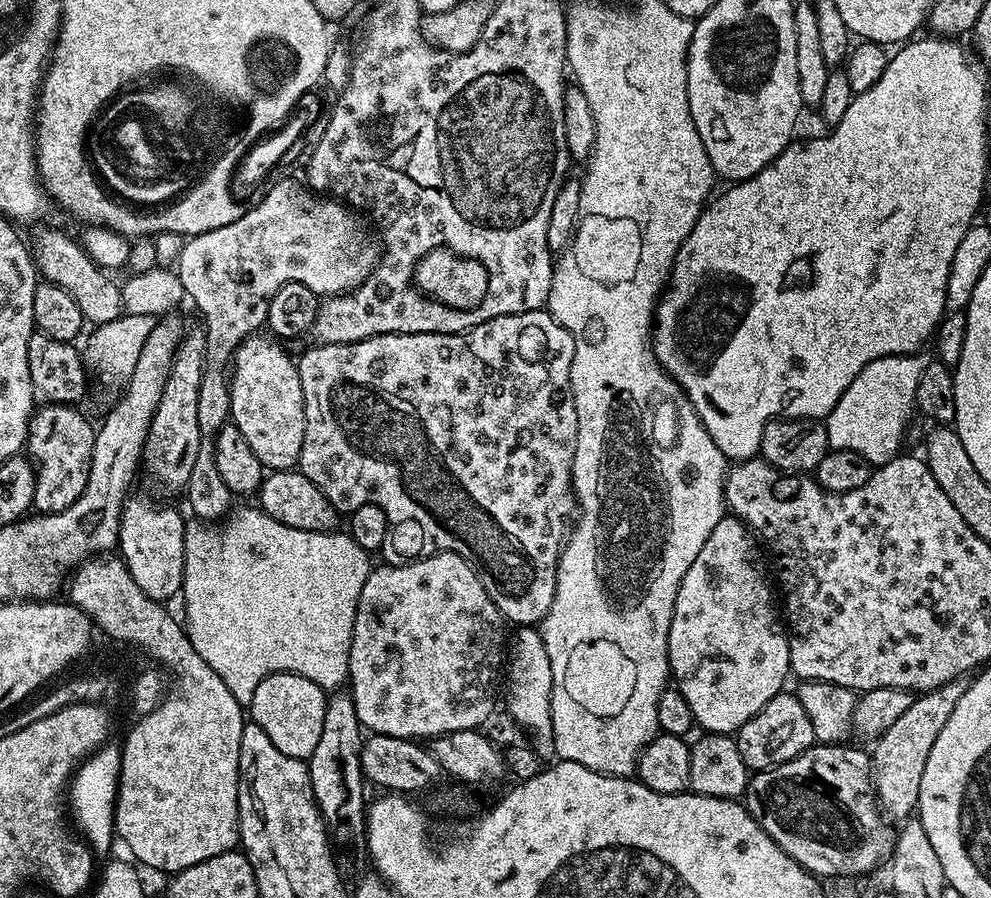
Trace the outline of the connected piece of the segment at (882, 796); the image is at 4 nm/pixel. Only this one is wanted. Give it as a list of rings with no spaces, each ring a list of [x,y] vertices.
[[[961,678],[946,682],[929,692],[919,693],[912,705],[890,726],[890,730],[886,730],[886,734],[879,736],[871,745],[872,787],[885,817],[908,818],[917,811],[926,758],[930,758],[930,750],[934,742],[938,742],[942,726],[946,726],[950,714],[954,714],[954,706],[958,706],[968,685],[969,681]]]

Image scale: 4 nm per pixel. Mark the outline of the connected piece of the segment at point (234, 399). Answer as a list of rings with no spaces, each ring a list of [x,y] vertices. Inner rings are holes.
[[[268,334],[241,340],[230,364],[229,410],[231,423],[242,430],[250,450],[268,470],[292,470],[300,463],[304,437],[304,395],[295,359],[284,353],[285,345]]]

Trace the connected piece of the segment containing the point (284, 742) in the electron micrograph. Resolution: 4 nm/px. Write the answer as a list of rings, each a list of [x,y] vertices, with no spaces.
[[[279,672],[270,674],[262,678],[262,682],[258,682],[254,698],[246,708],[250,713],[251,723],[266,730],[266,738],[270,738],[270,742],[274,742],[274,746],[278,746],[282,754],[290,754],[290,758],[307,762],[314,754],[314,746],[318,746],[318,737],[322,734],[322,722],[326,719],[327,705],[328,696],[325,689],[310,682],[310,678]]]

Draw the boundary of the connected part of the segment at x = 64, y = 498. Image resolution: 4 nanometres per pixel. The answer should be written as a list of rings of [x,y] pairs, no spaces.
[[[66,404],[40,406],[33,411],[28,425],[26,452],[36,470],[36,485],[32,508],[41,515],[60,513],[86,490],[90,478],[92,447],[96,441],[96,428],[80,413],[81,409]]]

